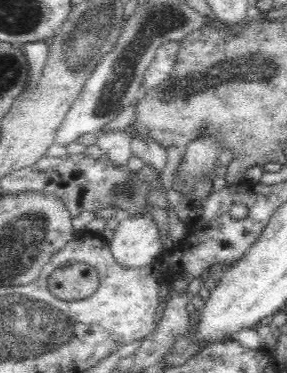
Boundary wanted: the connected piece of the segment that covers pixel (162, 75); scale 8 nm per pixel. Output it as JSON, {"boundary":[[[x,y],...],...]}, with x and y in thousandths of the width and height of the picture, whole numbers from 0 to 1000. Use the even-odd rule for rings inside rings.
{"boundary":[[[585,110],[544,134],[540,153],[509,185],[498,236],[533,239],[557,231],[599,198],[617,145],[627,139],[627,110]]]}

